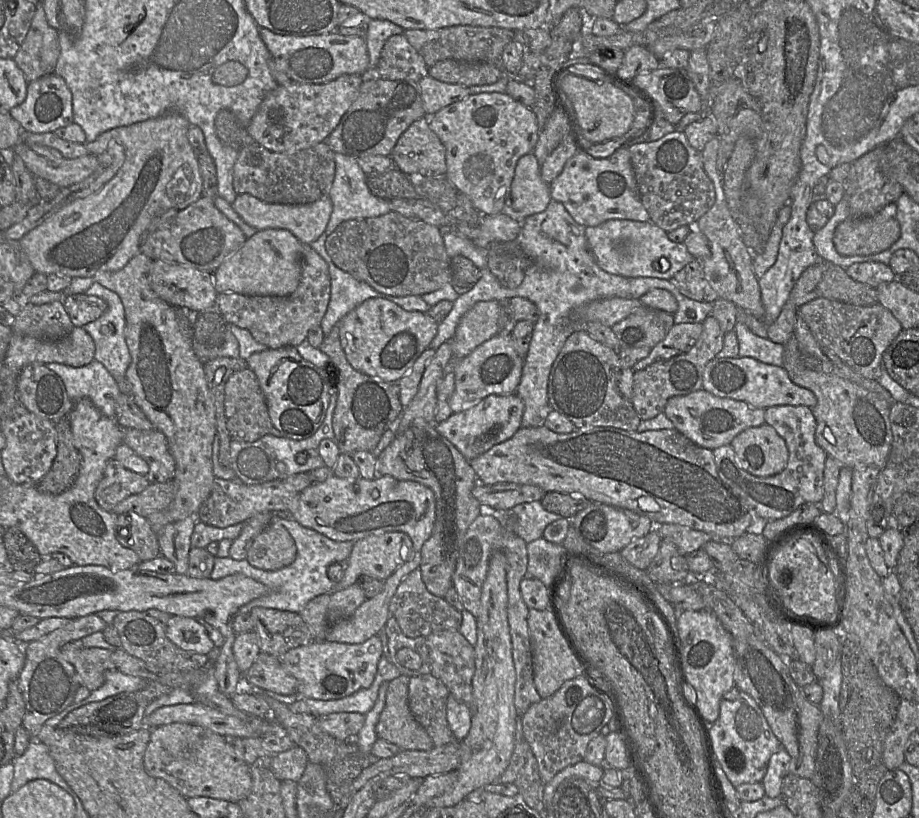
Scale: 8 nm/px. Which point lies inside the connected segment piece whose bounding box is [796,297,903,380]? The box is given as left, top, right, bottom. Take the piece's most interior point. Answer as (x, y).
(858, 335)

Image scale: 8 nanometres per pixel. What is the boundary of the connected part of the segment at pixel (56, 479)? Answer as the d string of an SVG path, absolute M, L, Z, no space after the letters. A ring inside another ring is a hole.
M69 416L55 423L57 455L48 473L36 482L36 488L46 494L58 495L68 490L76 481L81 455L73 444Z

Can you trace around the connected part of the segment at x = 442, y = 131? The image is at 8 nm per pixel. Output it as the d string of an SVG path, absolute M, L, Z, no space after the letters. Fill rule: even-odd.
M507 93L471 94L428 117L431 130L446 149L445 177L467 195L482 216L502 213L518 160L532 153L539 126L532 109Z

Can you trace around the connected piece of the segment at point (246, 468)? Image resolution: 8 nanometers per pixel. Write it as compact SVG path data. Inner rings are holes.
M336 389L330 398L329 407L322 424L318 430L309 438L303 440L292 440L275 435L265 435L254 442L238 442L231 440L230 458L231 469L235 472L236 479L248 485L258 485L272 480L284 480L291 475L310 472L312 470L326 466L318 452L320 442L325 439L334 439L332 431L333 414L336 406ZM307 450L309 458L304 464L298 464L296 455Z

